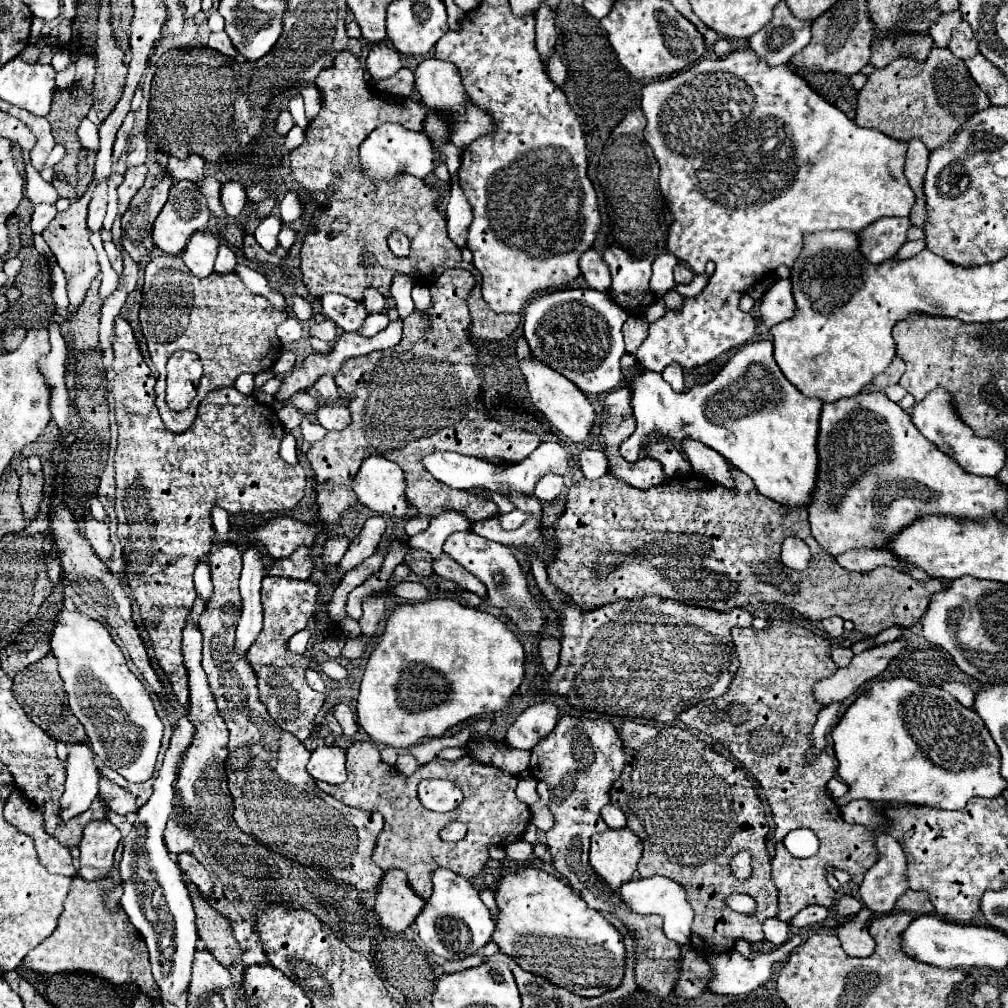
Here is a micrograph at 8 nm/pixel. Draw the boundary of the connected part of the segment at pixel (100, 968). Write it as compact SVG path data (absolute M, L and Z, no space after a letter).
M73 876L73 886L69 888L69 896L65 898L65 908L59 916L59 924L55 932L45 938L25 960L21 962L23 968L39 974L61 974L61 972L91 972L99 978L105 978L113 984L135 984L139 992L149 994L151 990L159 990L157 982L153 980L151 968L149 968L149 954L145 948L145 942L141 934L133 928L129 918L125 916L125 910L117 904L117 908L105 908L105 888L117 888L119 884L113 878L107 880L81 880L81 876Z

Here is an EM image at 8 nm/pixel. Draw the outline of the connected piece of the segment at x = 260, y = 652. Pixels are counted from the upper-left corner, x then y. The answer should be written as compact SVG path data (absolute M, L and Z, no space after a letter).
M265 576L263 580L263 588L261 588L261 604L263 604L263 616L265 616L265 624L263 624L263 630L259 634L259 638L253 642L253 646L249 648L247 652L247 660L249 664L253 666L255 670L255 676L257 672L261 676L265 676L267 680L263 680L263 688L259 688L259 696L261 696L261 702L267 706L271 718L287 732L293 732L301 742L311 734L313 730L313 720L317 716L317 712L321 710L323 702L325 702L325 696L321 692L315 692L313 688L307 686L305 682L305 668L311 666L313 662L307 658L307 656L299 656L299 654L291 654L287 648L285 648L285 642L299 630L303 630L307 626L307 620L317 612L317 598L319 598L319 588L313 584L313 582L307 582L307 580L293 580L293 578L277 578L277 576Z

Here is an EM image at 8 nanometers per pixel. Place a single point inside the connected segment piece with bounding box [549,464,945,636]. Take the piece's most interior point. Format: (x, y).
(616, 542)

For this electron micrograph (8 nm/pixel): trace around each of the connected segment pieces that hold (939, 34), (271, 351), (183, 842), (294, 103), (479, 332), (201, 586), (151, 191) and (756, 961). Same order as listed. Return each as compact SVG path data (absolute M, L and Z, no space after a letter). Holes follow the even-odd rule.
M953 12L953 14L941 14L941 18L933 24L933 30L929 32L933 38L933 46L949 46L949 36L953 36L953 28L957 26L957 22L961 22L961 14Z
M163 254L163 256L153 258L145 266L145 286L143 286L143 302L141 302L139 320L143 322L143 336L149 346L151 360L159 372L159 378L155 384L155 392L157 392L155 402L159 408L159 416L161 416L165 428L171 430L173 434L185 432L195 422L197 406L211 390L233 386L237 376L243 372L257 374L261 370L263 372L271 370L275 360L281 356L281 340L277 338L275 330L285 320L285 312L275 310L263 296L257 296L251 290L247 290L236 273L217 274L217 272L213 272L211 276L201 280L189 272L189 268L183 264L183 260L179 256ZM175 350L195 352L195 354L199 354L199 358L203 362L203 378L197 388L197 396L191 402L189 410L183 410L183 412L173 412L165 404L165 364L167 364L167 358Z
M169 820L167 828L165 828L165 846L169 848L171 854L191 852L195 846L195 836L191 832L179 828L173 820Z
M295 96L295 98L291 98L291 102L289 102L289 112L291 112L291 116L293 116L293 120L295 120L295 124L297 124L297 126L303 126L303 128L307 128L309 120L305 115L303 102L304 101L301 96Z
M477 276L477 284L467 296L467 306L471 312L469 324L469 338L473 340L505 340L509 338L519 326L519 314L495 314L487 308L485 300L481 298L481 282Z
M201 560L199 566L197 566L197 572L195 572L195 592L197 592L199 600L203 600L203 604L207 604L211 594L213 594L213 584L211 584L207 560Z
M151 164L149 166L149 174L147 174L147 180L145 180L145 186L137 192L137 196L131 200L129 204L129 210L121 216L121 228L123 228L123 238L121 238L121 244L125 248L125 252L135 260L135 262L141 262L145 258L149 258L149 254L153 252L155 244L153 244L153 238L151 238L151 232L153 232L153 220L159 216L161 208L165 206L165 200L167 200L167 194L169 194L169 188L171 188L171 178L161 170L159 164Z
M789 944L777 948L769 954L759 954L749 960L739 956L737 952L715 954L707 958L711 968L715 970L715 978L709 982L709 990L717 994L747 994L757 990L769 980L771 964L785 960L789 956Z

